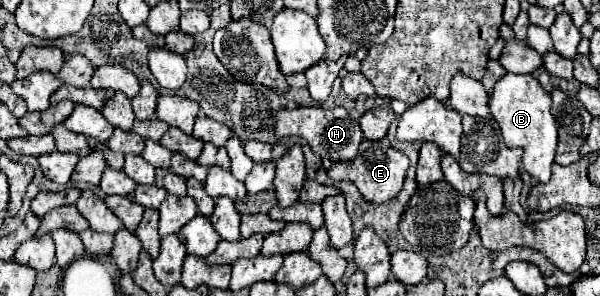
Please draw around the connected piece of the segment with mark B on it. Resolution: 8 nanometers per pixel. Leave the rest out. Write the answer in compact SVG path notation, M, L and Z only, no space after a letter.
M504 74L492 94L490 94L490 112L502 130L502 138L508 148L524 148L522 164L526 172L538 182L550 180L550 166L556 154L556 120L550 112L552 98L532 74Z

